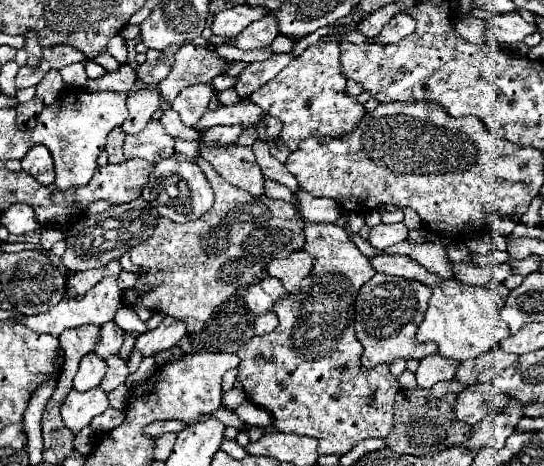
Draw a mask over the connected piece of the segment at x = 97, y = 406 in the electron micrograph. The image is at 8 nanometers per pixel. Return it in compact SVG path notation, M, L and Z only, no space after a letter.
M94 387L90 391L70 391L62 403L62 419L64 425L72 433L80 433L84 427L90 425L90 421L104 413L108 409L108 397L100 387Z

